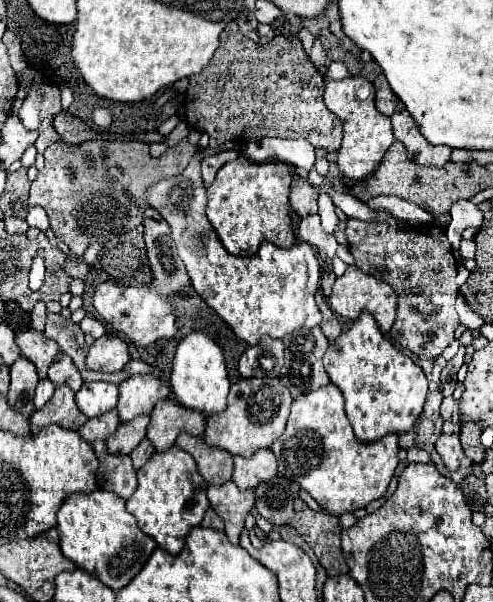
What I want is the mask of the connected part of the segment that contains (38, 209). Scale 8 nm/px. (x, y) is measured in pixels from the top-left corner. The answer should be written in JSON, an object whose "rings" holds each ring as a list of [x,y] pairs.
{"rings":[[[30,206],[28,216],[26,216],[26,222],[28,222],[30,226],[40,228],[42,232],[50,228],[50,224],[48,224],[48,216],[46,216],[46,210],[44,210],[42,206]]]}

